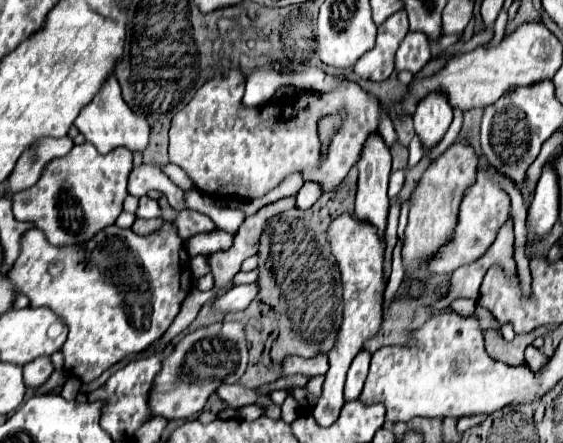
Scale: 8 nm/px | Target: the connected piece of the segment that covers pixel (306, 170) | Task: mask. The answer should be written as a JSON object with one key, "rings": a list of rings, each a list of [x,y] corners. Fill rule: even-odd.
{"rings":[[[229,71],[227,75],[215,75],[209,79],[195,97],[175,113],[169,129],[169,161],[179,165],[187,177],[195,183],[195,187],[211,197],[241,197],[245,201],[257,199],[267,195],[271,189],[275,189],[285,177],[289,177],[293,171],[301,171],[305,181],[317,181],[323,185],[323,191],[335,189],[343,177],[349,173],[349,169],[357,163],[357,157],[363,149],[363,143],[369,135],[369,131],[377,131],[377,117],[379,117],[379,105],[377,99],[369,97],[355,81],[347,81],[345,85],[337,87],[329,93],[313,93],[305,91],[293,99],[279,97],[275,101],[269,101],[267,105],[245,109],[241,107],[243,97],[243,73]],[[339,109],[345,109],[345,121],[339,133],[333,137],[329,145],[327,159],[321,161],[321,141],[317,137],[317,121],[323,115],[335,113]]]}

